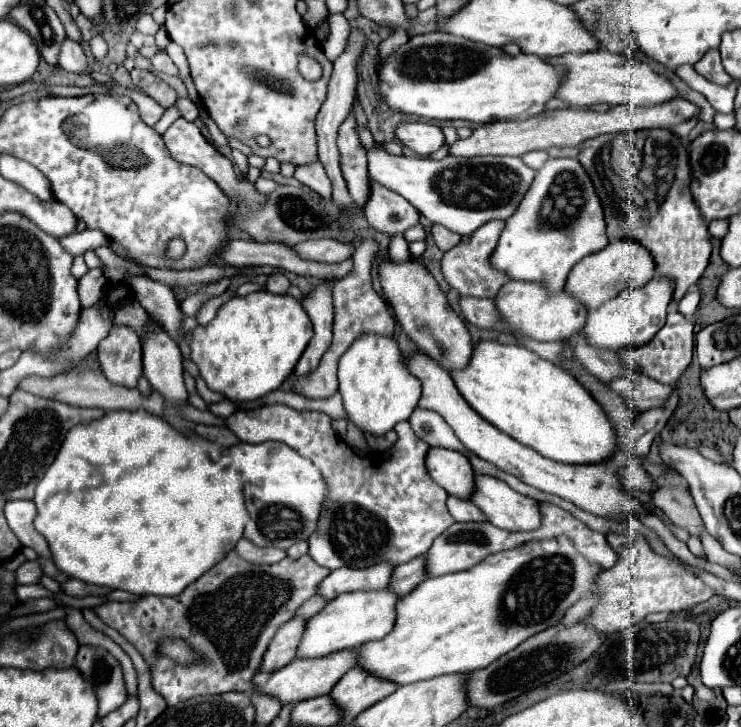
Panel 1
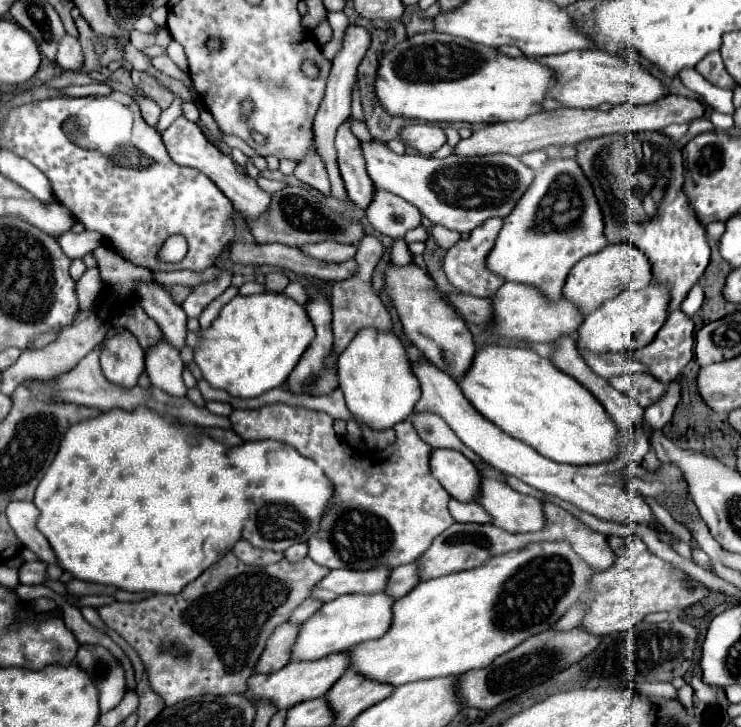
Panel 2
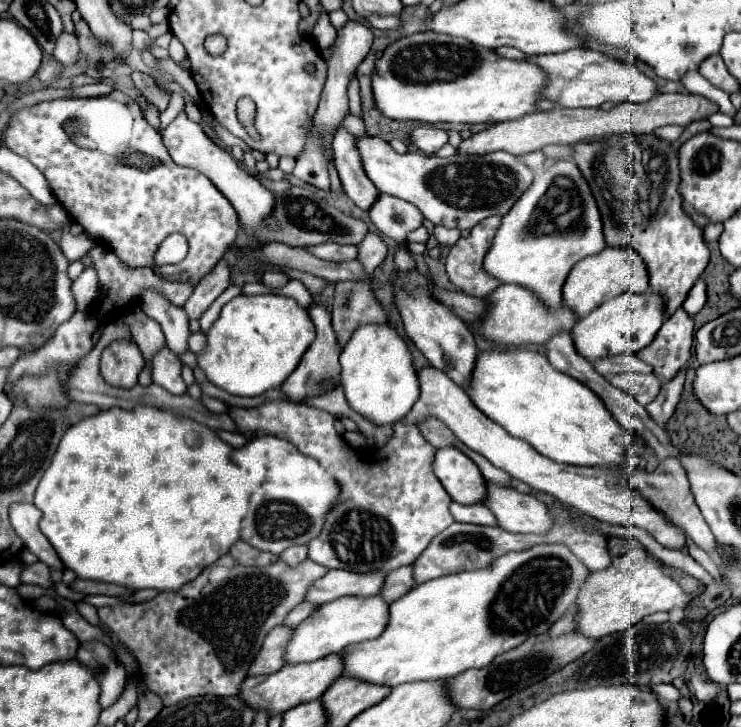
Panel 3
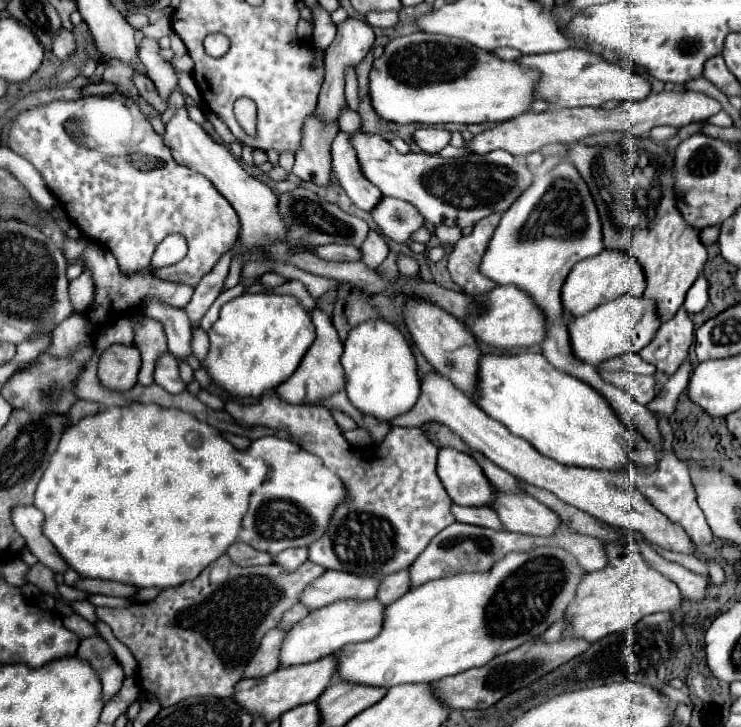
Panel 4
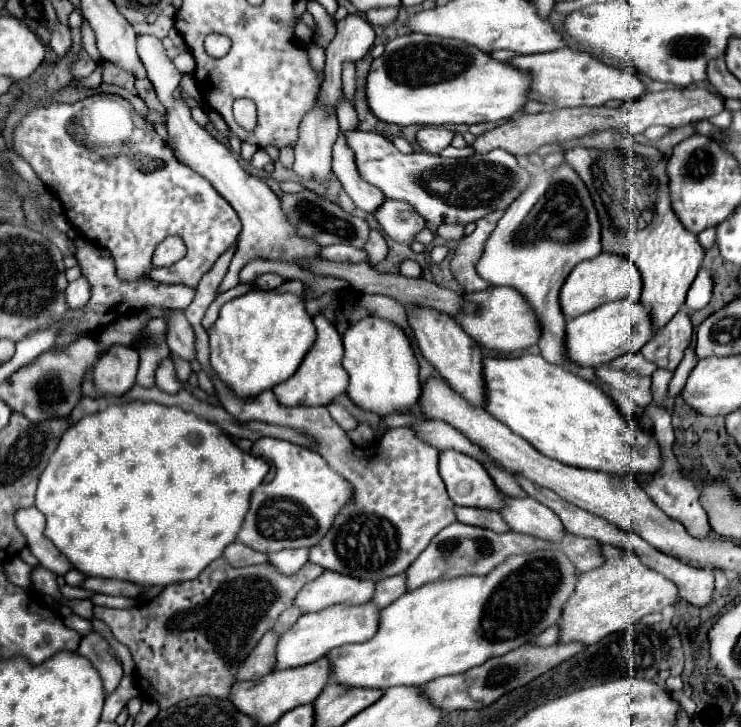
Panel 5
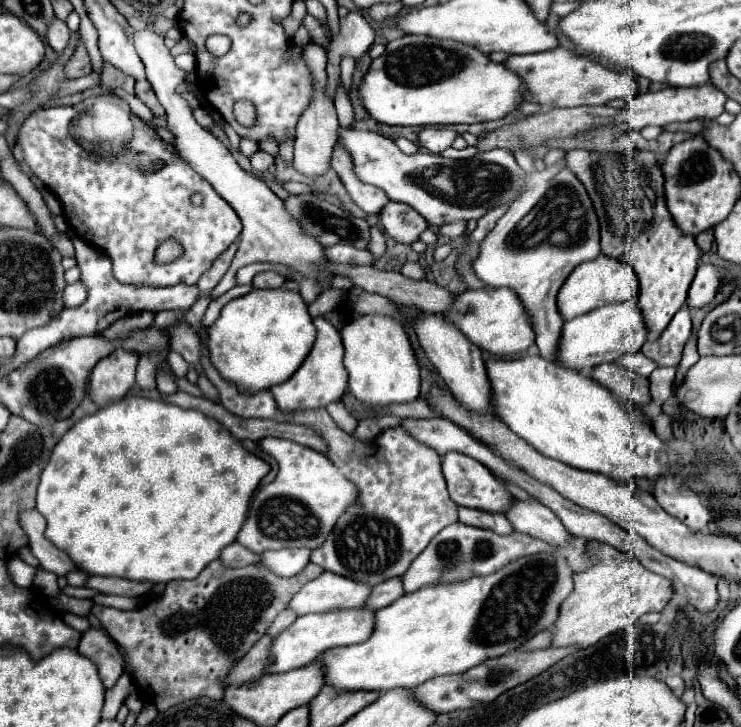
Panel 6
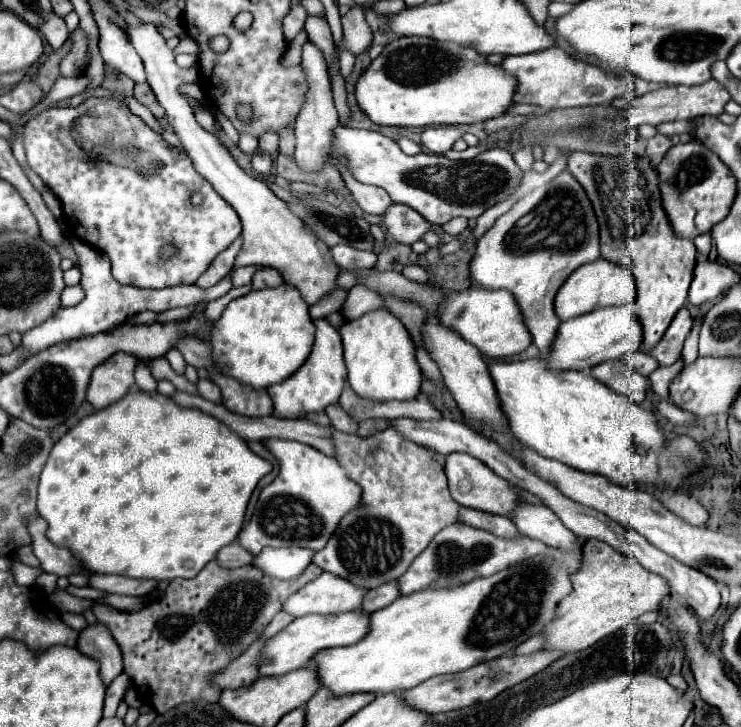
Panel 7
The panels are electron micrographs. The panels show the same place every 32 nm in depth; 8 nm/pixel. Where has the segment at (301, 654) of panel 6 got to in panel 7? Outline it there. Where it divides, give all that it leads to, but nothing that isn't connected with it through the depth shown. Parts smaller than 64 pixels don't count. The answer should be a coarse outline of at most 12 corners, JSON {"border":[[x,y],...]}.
{"border":[[368,614],[302,616],[266,640],[260,676],[304,668],[368,632]]}

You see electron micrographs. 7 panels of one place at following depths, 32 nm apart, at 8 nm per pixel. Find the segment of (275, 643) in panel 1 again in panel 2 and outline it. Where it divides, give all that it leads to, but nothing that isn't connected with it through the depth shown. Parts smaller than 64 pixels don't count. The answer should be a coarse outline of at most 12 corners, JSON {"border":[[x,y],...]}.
{"border":[[280,624],[256,662],[254,674],[270,674],[290,660],[296,624]]}

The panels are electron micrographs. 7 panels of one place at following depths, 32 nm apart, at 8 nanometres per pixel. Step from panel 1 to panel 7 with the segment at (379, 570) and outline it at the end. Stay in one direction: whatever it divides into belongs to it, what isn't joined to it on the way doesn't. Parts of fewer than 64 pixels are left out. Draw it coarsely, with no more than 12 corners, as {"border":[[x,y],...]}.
{"border":[[322,572],[282,604],[294,618],[356,610],[364,588]]}

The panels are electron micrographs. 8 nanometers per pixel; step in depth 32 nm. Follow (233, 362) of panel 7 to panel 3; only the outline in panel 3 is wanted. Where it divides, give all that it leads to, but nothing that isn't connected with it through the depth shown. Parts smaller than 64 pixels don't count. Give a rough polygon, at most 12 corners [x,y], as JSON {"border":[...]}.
{"border":[[240,294],[198,364],[234,396],[280,388],[314,340],[290,296]]}

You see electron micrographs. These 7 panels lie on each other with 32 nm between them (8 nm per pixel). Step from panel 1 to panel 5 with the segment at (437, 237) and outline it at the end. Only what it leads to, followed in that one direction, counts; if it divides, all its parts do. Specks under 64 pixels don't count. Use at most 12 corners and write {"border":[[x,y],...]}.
{"border":[[464,224],[440,226],[438,236],[444,240],[460,240]]}

